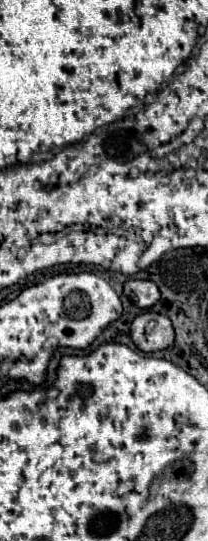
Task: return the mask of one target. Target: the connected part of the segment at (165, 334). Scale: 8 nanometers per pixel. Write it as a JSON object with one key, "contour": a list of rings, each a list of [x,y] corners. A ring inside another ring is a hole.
{"contour":[[[141,313],[131,321],[131,339],[143,353],[153,353],[173,345],[173,325],[169,317],[159,313]],[[149,321],[155,321],[151,333],[145,333]]]}

